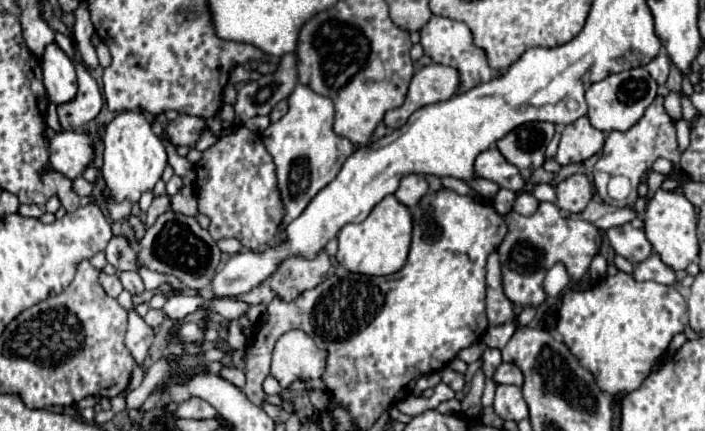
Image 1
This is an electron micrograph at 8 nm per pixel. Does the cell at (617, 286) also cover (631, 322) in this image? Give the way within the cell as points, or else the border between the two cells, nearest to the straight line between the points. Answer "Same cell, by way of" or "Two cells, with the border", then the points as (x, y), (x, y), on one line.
Same cell, by way of (621, 300), (635, 321)

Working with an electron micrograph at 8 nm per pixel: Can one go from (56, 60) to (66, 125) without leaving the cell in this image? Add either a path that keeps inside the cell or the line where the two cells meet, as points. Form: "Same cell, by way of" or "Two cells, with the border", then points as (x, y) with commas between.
Two cells, with the border (56, 105), (66, 103), (67, 101), (72, 101), (73, 97), (75, 97), (75, 95), (77, 94), (78, 85), (76, 78), (75, 61)

